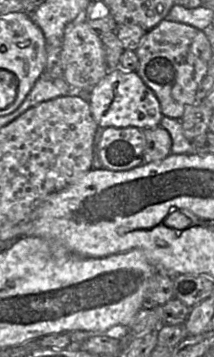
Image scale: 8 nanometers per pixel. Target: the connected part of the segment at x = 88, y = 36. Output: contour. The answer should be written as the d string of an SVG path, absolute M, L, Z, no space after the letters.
M83 19L64 28L61 66L62 78L75 91L91 91L109 72L100 35Z

